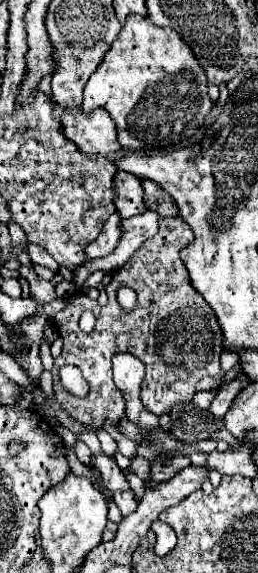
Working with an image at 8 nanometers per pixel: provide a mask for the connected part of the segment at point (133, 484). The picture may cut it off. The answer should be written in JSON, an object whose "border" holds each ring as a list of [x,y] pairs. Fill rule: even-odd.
{"border":[[[123,470],[123,472],[125,472],[125,478],[129,482],[131,490],[135,492],[135,499],[138,502],[138,500],[144,494],[145,484],[138,476],[133,474],[133,472],[127,472],[127,470]]]}

